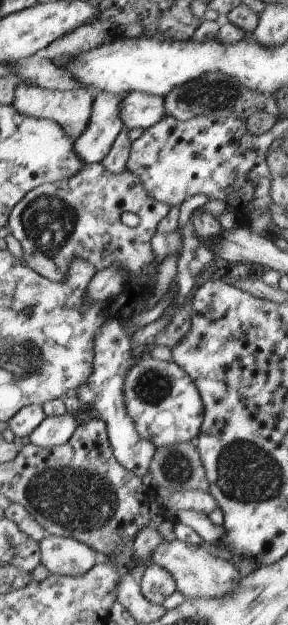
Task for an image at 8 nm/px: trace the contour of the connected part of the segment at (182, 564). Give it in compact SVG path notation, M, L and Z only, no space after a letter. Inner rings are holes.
M173 539L171 542L161 541L149 556L150 564L161 566L170 572L178 590L184 598L221 598L227 596L239 584L240 574L231 560L224 560L211 556L201 546L185 544L180 540Z

